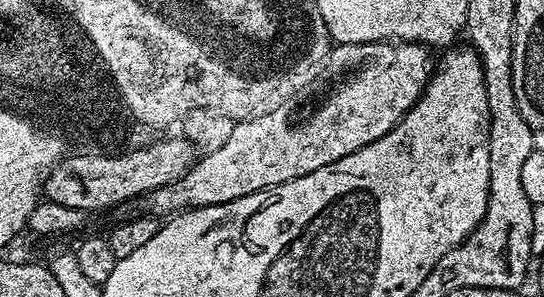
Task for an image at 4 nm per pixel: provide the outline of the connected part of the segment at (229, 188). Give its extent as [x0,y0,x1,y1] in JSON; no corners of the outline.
[137,40,433,216]

